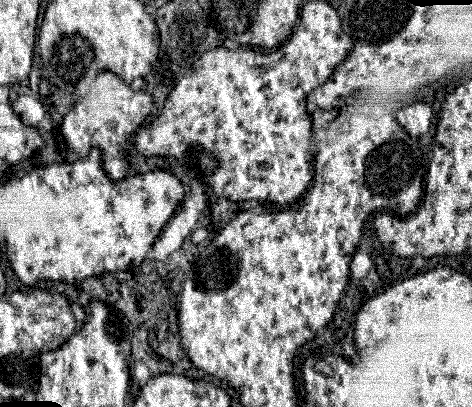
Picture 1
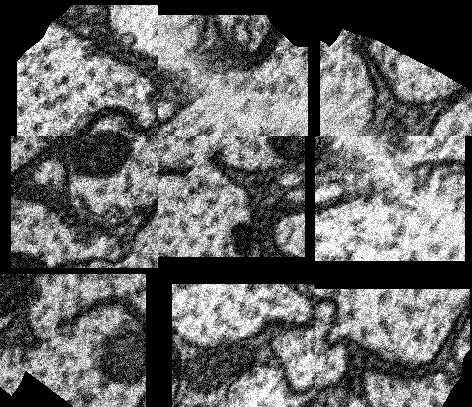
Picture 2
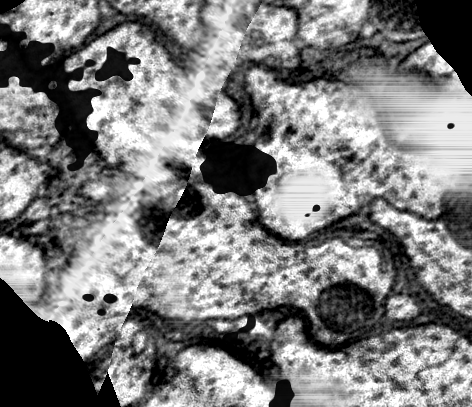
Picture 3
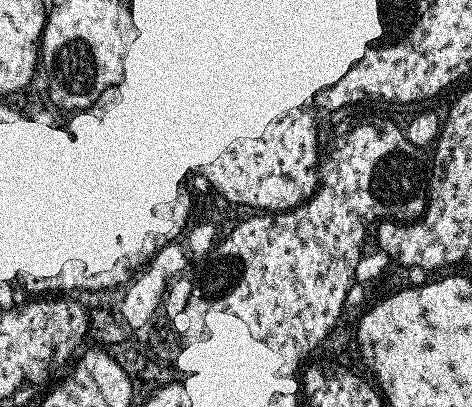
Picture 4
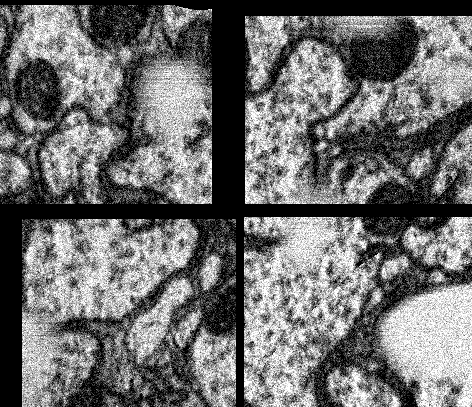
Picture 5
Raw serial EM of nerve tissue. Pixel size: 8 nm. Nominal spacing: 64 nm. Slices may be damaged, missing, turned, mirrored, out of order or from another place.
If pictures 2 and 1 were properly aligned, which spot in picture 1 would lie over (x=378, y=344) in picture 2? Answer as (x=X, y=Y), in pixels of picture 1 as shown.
(x=56, y=179)

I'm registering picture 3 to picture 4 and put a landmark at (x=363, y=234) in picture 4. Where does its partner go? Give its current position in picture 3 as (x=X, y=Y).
(x=279, y=307)

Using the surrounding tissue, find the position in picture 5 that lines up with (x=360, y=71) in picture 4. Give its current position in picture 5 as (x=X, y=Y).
(x=354, y=101)

